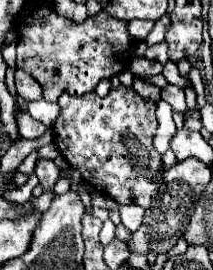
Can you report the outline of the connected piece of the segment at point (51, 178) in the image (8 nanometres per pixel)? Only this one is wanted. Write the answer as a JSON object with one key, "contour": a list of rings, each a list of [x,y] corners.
{"contour":[[[44,159],[36,163],[34,173],[38,175],[40,185],[42,185],[44,191],[52,191],[56,181],[58,181],[58,177],[60,177],[60,169],[54,165],[54,161],[44,161]]]}

